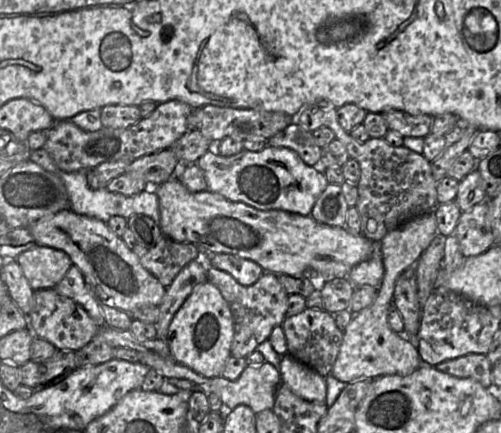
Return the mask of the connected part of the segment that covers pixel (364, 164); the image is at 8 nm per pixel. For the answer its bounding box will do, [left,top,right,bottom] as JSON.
[296,105,438,243]

